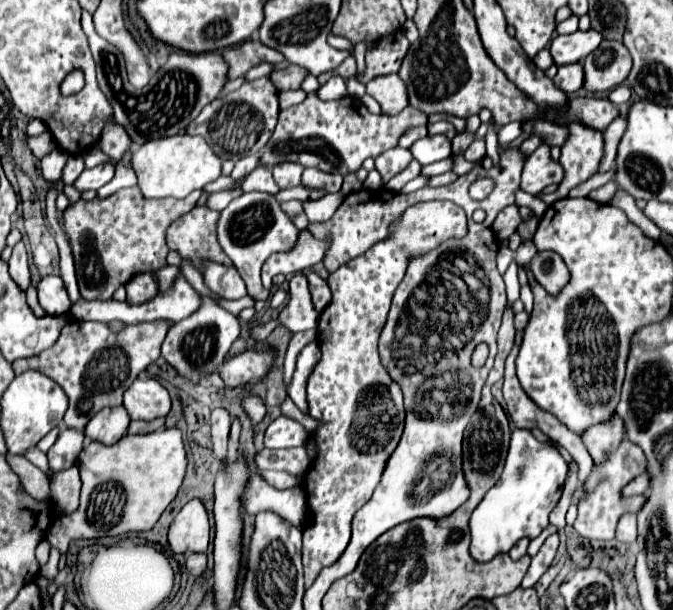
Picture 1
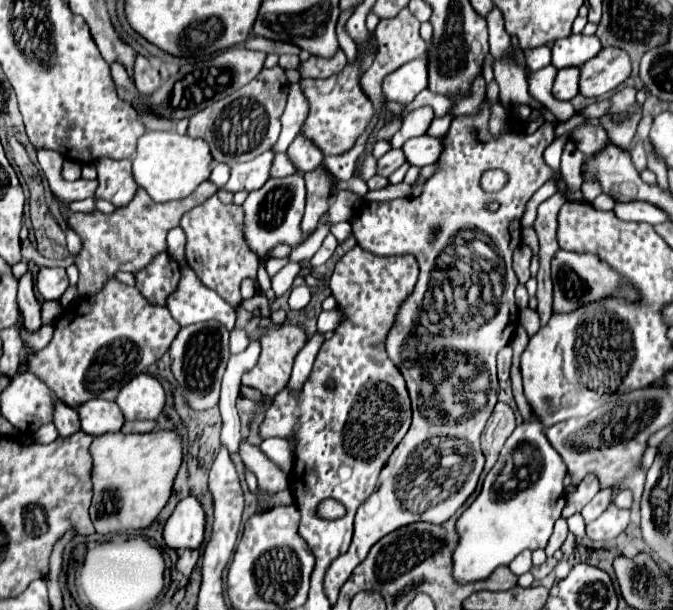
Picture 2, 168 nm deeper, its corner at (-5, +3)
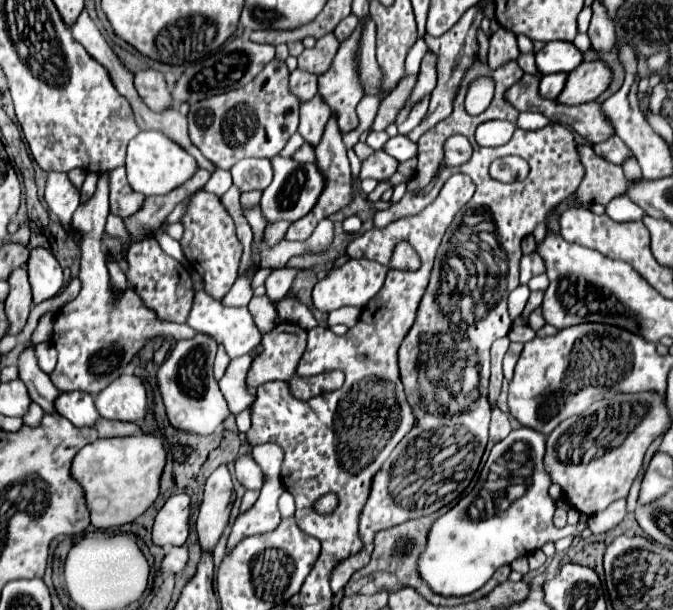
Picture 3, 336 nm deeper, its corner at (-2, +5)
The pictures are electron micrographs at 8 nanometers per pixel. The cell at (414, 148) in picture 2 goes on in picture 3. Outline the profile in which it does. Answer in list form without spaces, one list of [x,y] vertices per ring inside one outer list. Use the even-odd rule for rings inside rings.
[[[399,134],[399,136],[389,138],[389,140],[385,142],[383,152],[391,154],[391,156],[393,156],[395,160],[399,160],[399,162],[405,162],[405,160],[409,160],[409,158],[413,158],[413,156],[417,154],[417,144],[409,142],[405,136]]]

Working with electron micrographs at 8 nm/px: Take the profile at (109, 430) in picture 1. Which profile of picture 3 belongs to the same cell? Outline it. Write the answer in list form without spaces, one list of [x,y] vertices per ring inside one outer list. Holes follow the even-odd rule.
[[[61,392],[55,402],[55,412],[65,416],[75,426],[95,426],[99,414],[93,406],[93,398],[85,392]]]

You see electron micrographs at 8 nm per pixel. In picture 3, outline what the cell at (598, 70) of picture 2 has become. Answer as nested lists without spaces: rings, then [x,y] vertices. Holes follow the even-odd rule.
[[[589,62],[577,66],[573,74],[567,76],[563,92],[555,98],[565,106],[579,106],[595,100],[611,82],[611,70],[603,62]]]

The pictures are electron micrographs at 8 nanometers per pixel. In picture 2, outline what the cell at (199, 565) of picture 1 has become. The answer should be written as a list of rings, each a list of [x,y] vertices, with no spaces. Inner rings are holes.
[[[182,550],[176,568],[178,568],[184,576],[190,576],[192,570],[194,570],[194,566],[196,566],[196,562],[198,562],[198,558],[200,558],[200,552],[198,552],[198,550]]]

